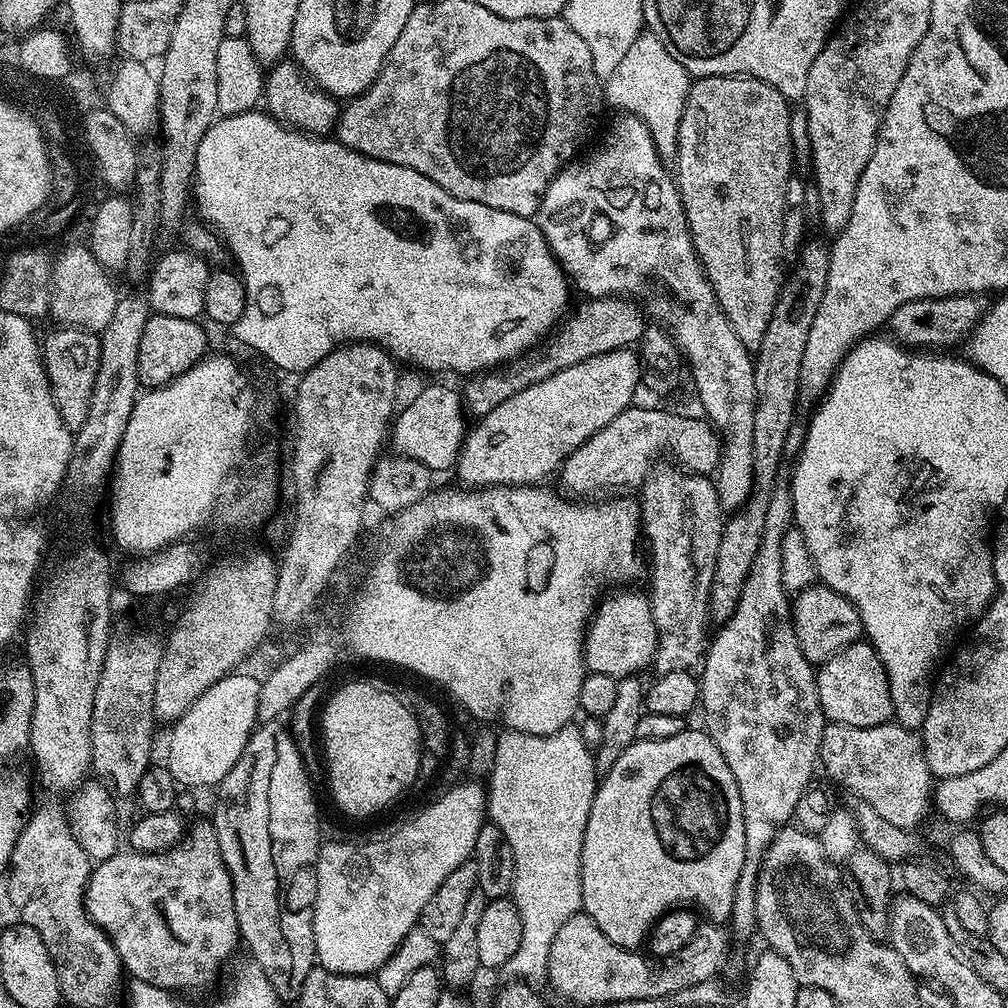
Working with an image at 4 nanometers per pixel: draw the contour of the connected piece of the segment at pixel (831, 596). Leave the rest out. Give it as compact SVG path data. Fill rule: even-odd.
M819 582L795 593L794 627L802 654L814 666L826 663L834 654L846 650L846 646L857 643L864 631L856 607L845 596Z

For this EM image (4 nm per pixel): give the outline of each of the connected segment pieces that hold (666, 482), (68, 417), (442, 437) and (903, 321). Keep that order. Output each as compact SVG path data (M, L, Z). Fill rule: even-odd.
M668 464L653 467L638 492L642 536L646 544L648 540L652 559L650 603L656 627L657 673L692 670L701 663L709 635L708 595L726 519L726 509L718 502L716 485L709 477Z
M56 326L53 329L53 332L42 340L44 369L48 375L50 390L54 394L54 406L58 406L58 414L62 414L62 422L75 430L82 426L82 422L86 422L86 414L90 410L94 374L98 374L100 338L97 333L88 332L85 328Z
M440 384L428 386L401 413L399 411L395 415L390 428L391 449L399 456L422 462L433 472L446 469L449 471L456 463L468 430L467 423L464 424L464 416L466 417L463 399L457 389L454 391Z
M979 295L922 298L906 302L894 310L886 325L891 339L920 350L948 350L951 344L963 345L976 329L986 311ZM892 331L892 332L891 332Z

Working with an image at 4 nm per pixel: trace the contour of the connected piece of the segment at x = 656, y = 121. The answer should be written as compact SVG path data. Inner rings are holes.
M641 34L626 50L622 62L614 74L606 78L606 100L609 105L620 108L621 113L636 116L650 130L650 138L658 150L661 161L668 162L675 157L678 144L678 122L682 118L684 103L688 97L690 74L651 34Z

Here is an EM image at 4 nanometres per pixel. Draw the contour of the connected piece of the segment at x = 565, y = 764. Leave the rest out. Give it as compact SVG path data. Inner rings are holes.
M570 723L554 734L546 734L545 736L504 730L499 733L497 738L497 753L494 754L494 764L490 769L490 775L492 777L486 780L487 815L490 817L491 823L496 824L498 830L502 830L502 834L506 834L506 842L510 842L510 850L514 854L514 882L512 883L510 899L522 918L522 934L518 942L518 950L514 954L514 958L510 958L510 962L506 965L506 972L512 975L509 977L520 982L533 982L532 980L540 979L543 981L548 975L548 955L550 954L550 946L554 942L554 934L558 934L558 929L562 926L562 922L566 922L566 918L575 916L582 908L582 846L586 834L586 822L590 818L590 806L594 802L598 787L594 752L593 749L586 746L586 742L582 742L582 734L575 723Z

